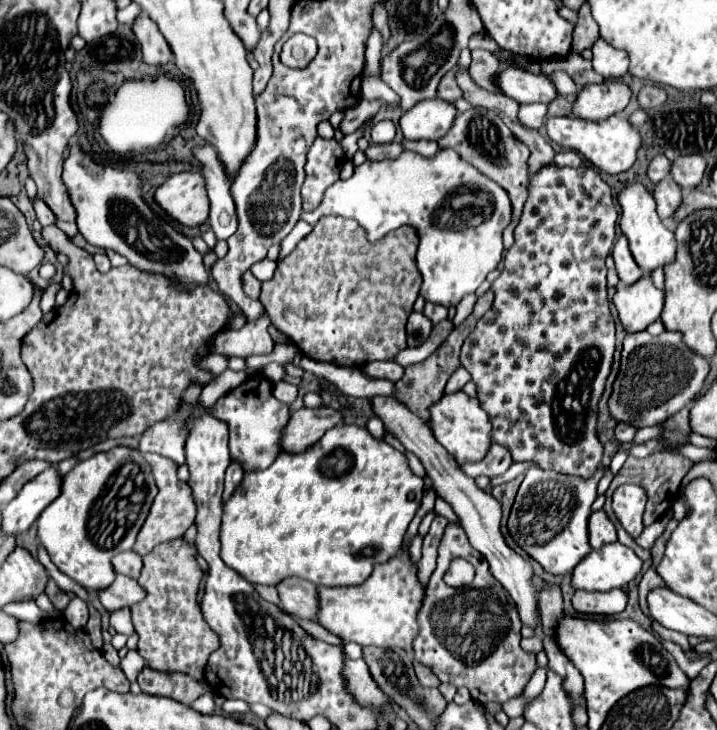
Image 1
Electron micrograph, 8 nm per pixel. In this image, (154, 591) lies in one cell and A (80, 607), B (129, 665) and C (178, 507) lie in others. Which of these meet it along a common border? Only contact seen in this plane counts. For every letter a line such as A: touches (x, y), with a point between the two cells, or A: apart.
A: apart
B: touches (141, 656)
C: touches (161, 543)

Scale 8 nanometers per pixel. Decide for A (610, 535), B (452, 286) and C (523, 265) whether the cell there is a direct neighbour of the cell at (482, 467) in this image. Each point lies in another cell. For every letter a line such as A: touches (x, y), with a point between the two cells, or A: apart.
A: apart
B: apart
C: touches (505, 448)

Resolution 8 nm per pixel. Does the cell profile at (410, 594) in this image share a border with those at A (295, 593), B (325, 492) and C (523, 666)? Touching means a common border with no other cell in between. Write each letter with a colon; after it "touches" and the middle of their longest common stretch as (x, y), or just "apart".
A: touches (318, 603)
B: touches (370, 574)
C: touches (418, 620)

